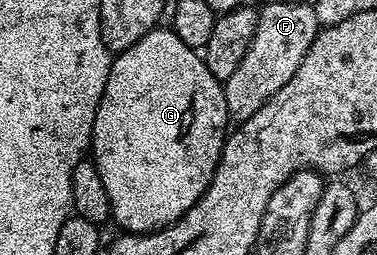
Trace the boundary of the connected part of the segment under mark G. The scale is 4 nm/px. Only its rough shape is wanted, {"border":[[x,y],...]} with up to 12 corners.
{"border":[[171,28],[115,55],[90,147],[129,234],[206,192],[223,85]]}

